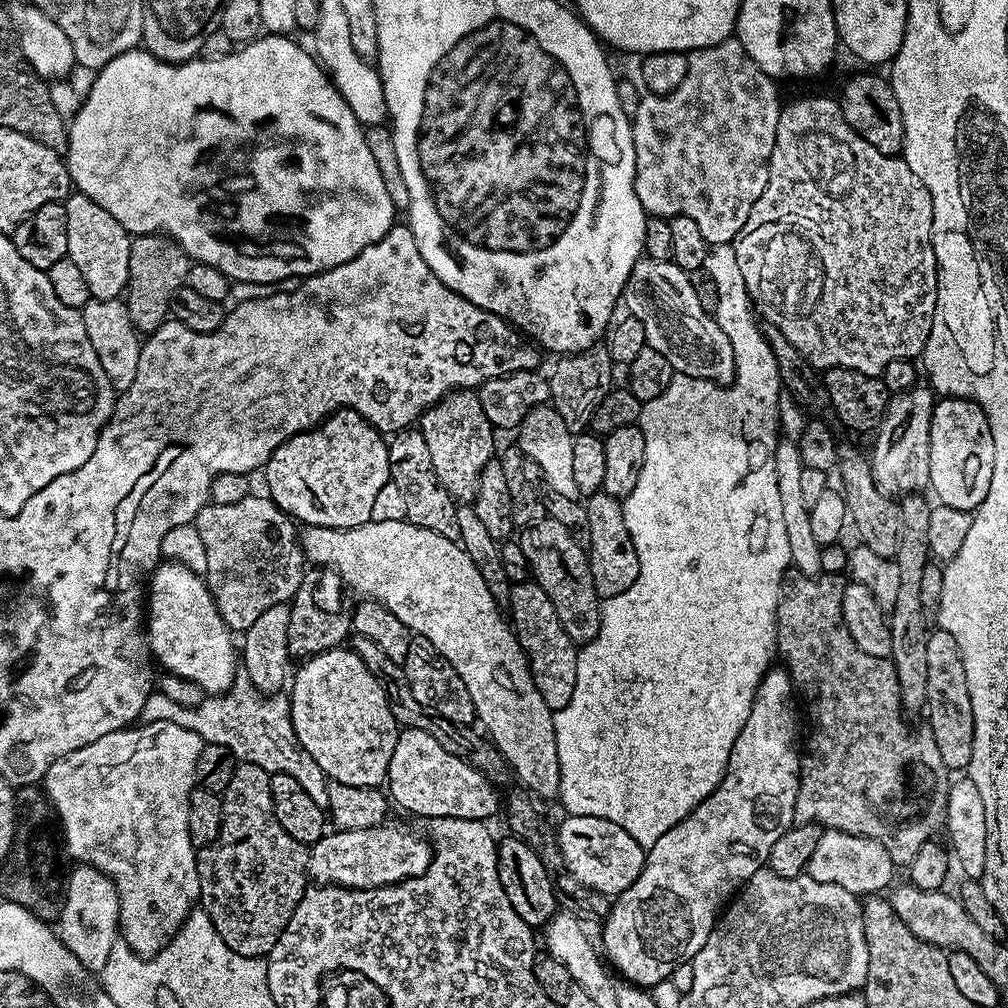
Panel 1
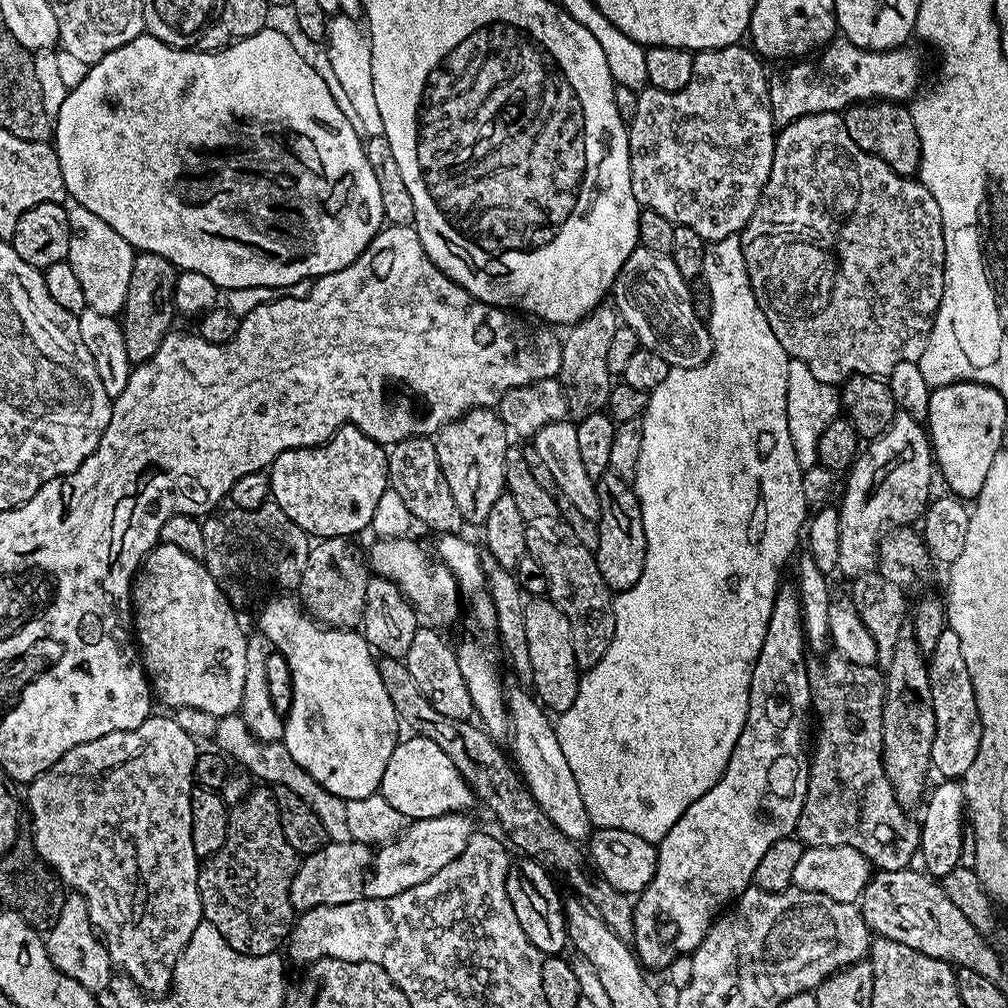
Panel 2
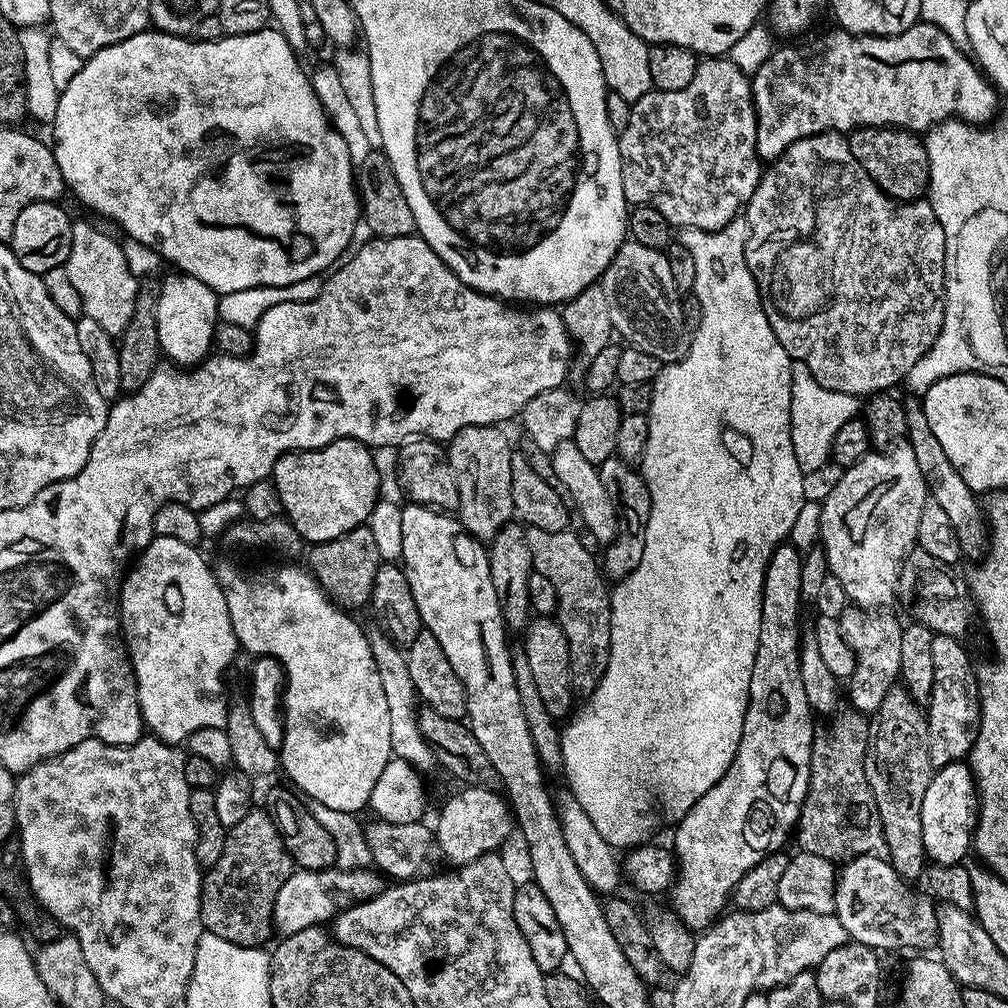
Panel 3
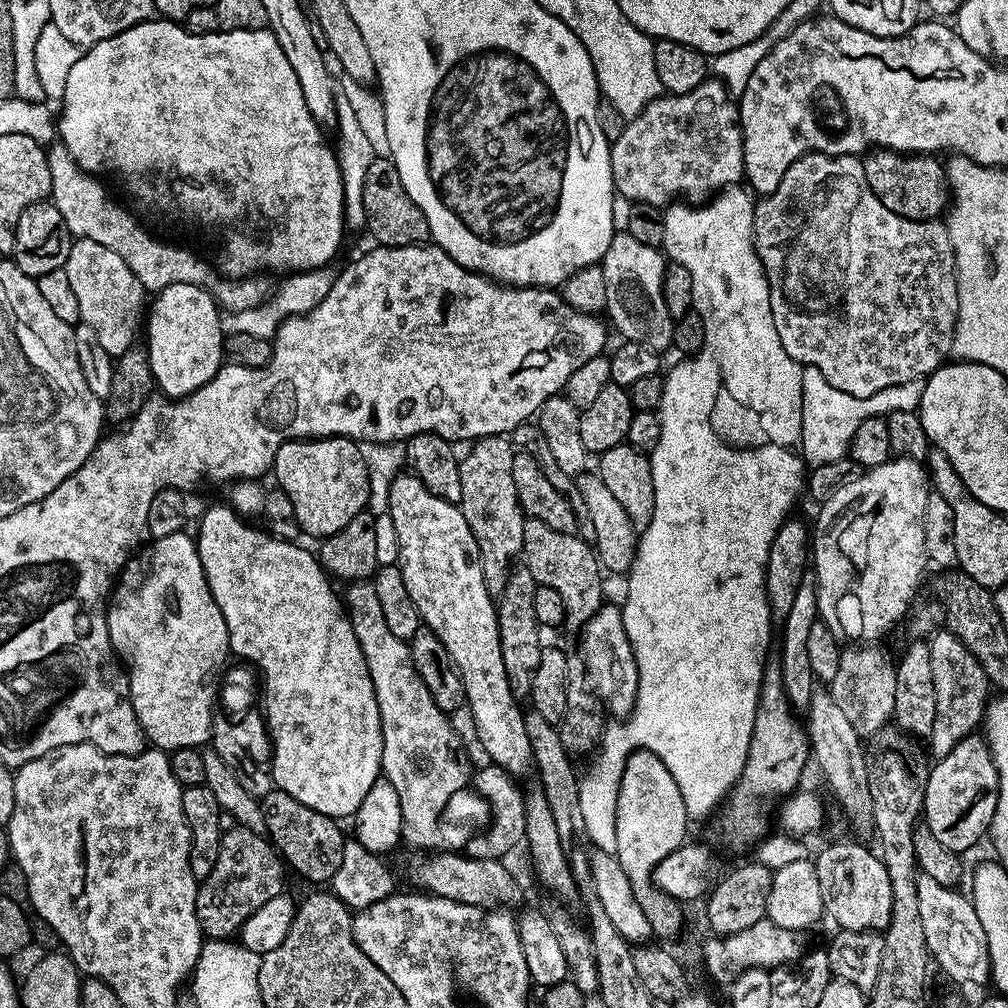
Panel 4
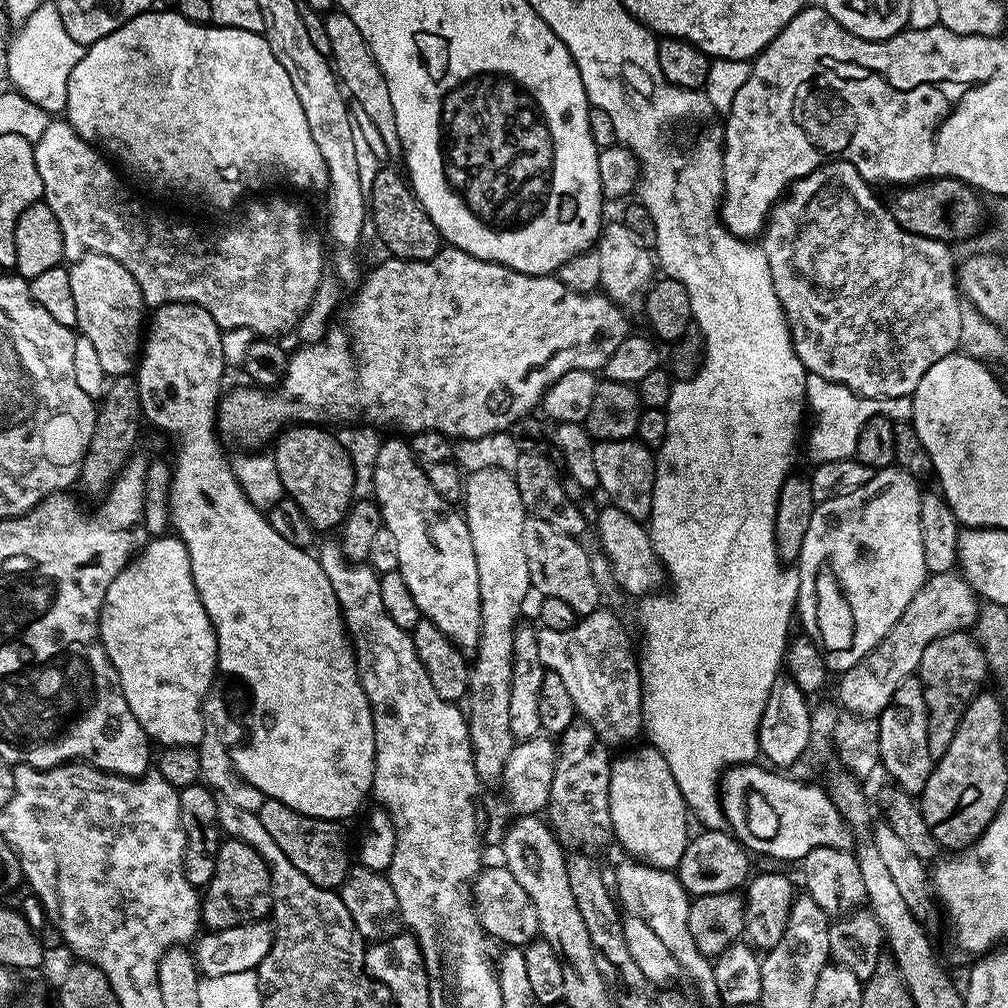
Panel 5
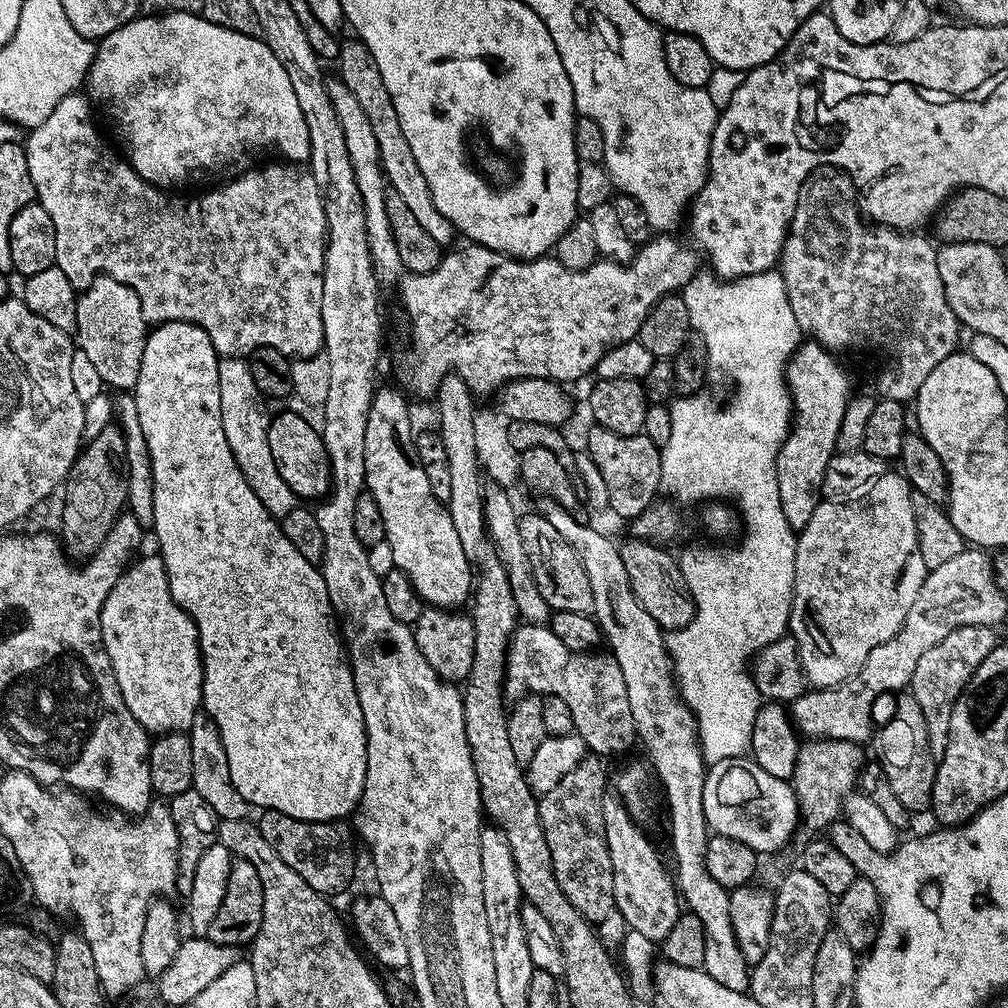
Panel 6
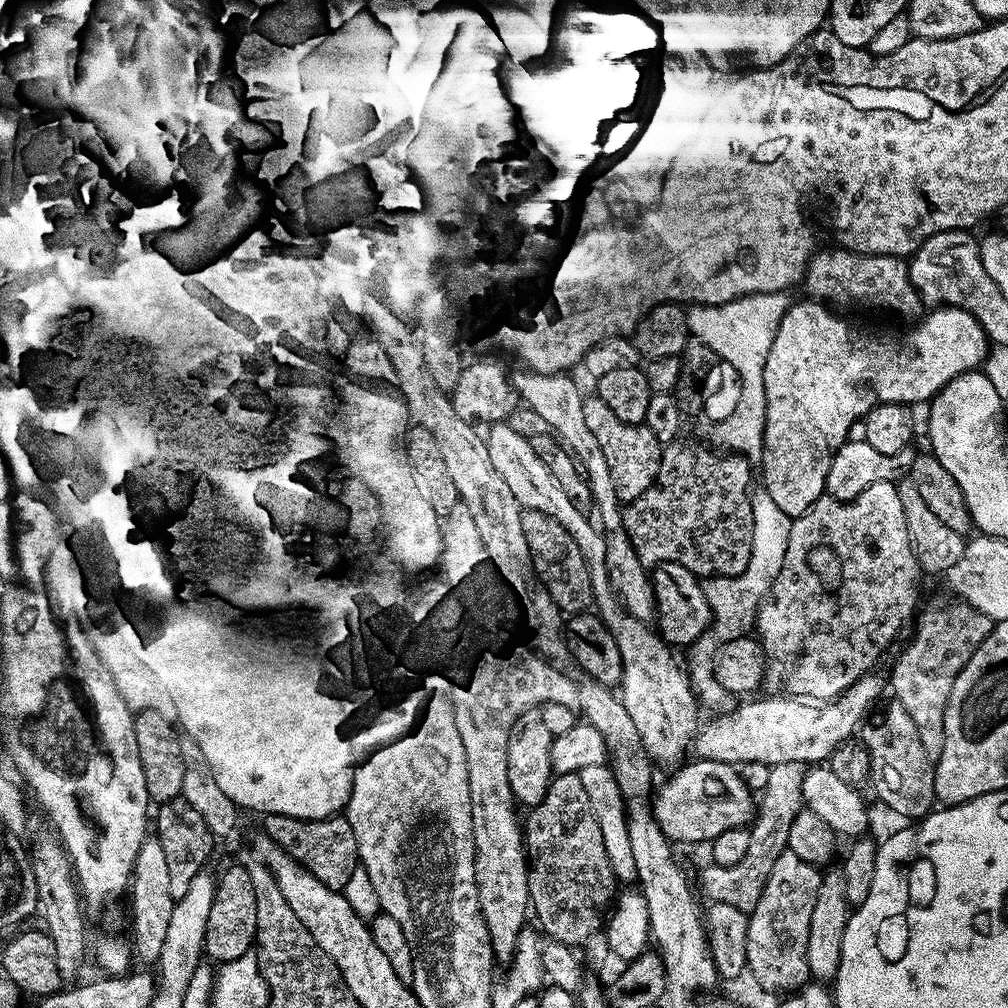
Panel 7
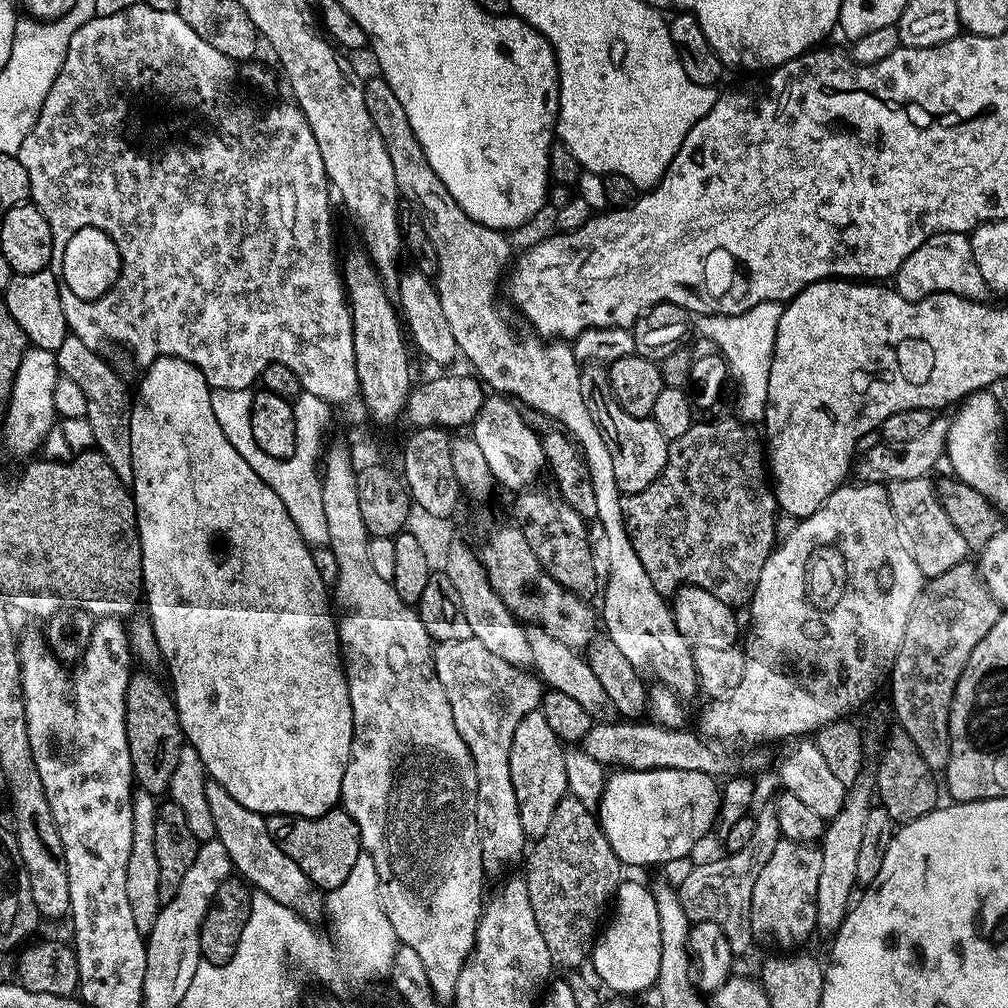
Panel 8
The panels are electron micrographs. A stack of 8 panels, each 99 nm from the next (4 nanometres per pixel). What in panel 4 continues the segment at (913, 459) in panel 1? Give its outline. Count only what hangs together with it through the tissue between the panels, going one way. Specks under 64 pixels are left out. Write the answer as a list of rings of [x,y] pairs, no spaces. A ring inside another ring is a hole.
[[[893,458],[887,460],[882,466],[861,471],[854,482],[849,482],[842,486],[828,500],[819,505],[820,517],[816,520],[816,528],[810,532],[810,564],[814,569],[814,579],[816,581],[816,611],[819,619],[827,624],[829,628],[835,630],[845,641],[848,642],[876,642],[879,636],[884,636],[904,615],[909,615],[908,607],[912,604],[912,599],[916,596],[916,591],[920,588],[920,579],[924,576],[926,569],[926,557],[924,554],[924,511],[926,510],[926,498],[930,491],[930,481],[925,465],[919,460],[906,460],[903,458]]]

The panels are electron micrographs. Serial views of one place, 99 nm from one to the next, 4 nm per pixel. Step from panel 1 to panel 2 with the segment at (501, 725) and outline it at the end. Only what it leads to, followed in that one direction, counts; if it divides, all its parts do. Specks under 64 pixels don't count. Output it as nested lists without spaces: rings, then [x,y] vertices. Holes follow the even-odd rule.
[[[393,536],[380,538],[375,541],[369,552],[366,552],[366,560],[371,571],[375,575],[394,582],[402,590],[402,594],[425,621],[433,625],[448,624],[460,612],[460,599],[462,593],[456,587],[456,578],[445,564],[437,562],[428,552],[408,536]],[[509,687],[506,692],[510,741],[512,740],[510,756],[514,767],[530,790],[531,796],[538,802],[539,808],[550,818],[550,822],[553,822],[562,834],[566,834],[569,840],[585,841],[591,835],[592,823],[578,791],[578,782],[562,755],[562,746],[558,746],[555,723],[527,687],[516,687],[520,688]]]

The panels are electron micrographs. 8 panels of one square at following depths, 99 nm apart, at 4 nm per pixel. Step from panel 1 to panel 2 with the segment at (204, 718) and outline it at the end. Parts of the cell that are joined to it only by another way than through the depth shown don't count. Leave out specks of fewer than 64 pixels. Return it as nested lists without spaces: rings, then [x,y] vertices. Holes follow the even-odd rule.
[[[237,714],[219,717],[214,744],[225,757],[231,758],[233,761],[236,759],[240,763],[237,765],[250,772],[257,781],[268,786],[281,784],[286,786],[286,790],[294,790],[294,794],[298,794],[298,798],[302,798],[302,802],[306,802],[306,806],[310,806],[310,810],[314,810],[314,814],[318,814],[318,818],[322,822],[322,830],[326,830],[328,840],[331,843],[347,844],[352,840],[346,823],[345,800],[330,794],[330,790],[326,790],[324,786],[314,782],[314,778],[310,778],[310,774],[306,774],[306,770],[302,770],[302,766],[298,766],[298,762],[294,762],[294,758],[290,758],[283,743],[265,742],[258,739],[248,729],[244,719]]]

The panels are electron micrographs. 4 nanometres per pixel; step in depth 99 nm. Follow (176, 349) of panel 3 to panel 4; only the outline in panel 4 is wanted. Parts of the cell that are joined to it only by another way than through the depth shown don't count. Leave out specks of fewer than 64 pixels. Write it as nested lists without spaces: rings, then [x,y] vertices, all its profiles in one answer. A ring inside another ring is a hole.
[[[197,284],[166,286],[151,297],[146,312],[146,347],[155,387],[159,391],[161,388],[165,397],[188,396],[218,374],[225,363],[221,317],[221,309],[212,293]]]

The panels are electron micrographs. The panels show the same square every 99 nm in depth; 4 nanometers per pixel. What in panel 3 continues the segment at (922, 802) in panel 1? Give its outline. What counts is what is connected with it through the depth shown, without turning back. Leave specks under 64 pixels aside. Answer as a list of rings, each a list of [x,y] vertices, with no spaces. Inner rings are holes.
[[[847,711],[831,717],[832,733],[812,737],[808,793],[794,829],[794,840],[803,851],[833,862],[854,856],[878,856],[886,848],[878,806],[864,769],[870,748],[870,724],[861,713]]]

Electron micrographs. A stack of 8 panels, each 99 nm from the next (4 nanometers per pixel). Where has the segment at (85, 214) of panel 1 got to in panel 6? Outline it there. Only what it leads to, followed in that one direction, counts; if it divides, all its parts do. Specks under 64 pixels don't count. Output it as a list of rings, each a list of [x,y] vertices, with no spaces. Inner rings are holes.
[[[97,275],[77,295],[75,343],[79,351],[90,358],[98,369],[98,378],[109,389],[135,389],[138,382],[138,370],[142,370],[142,350],[146,350],[146,338],[150,325],[142,314],[142,302],[138,294],[113,276]]]

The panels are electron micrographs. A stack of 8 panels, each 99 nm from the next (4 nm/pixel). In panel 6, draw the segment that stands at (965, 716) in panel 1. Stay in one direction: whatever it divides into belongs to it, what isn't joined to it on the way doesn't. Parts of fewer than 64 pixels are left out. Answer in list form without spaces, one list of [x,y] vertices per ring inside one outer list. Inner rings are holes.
[[[983,624],[982,626],[962,626],[954,630],[954,634],[946,634],[938,646],[926,650],[914,669],[910,694],[918,707],[922,709],[922,718],[926,718],[926,734],[930,742],[932,756],[937,762],[944,756],[946,742],[950,738],[950,714],[954,714],[954,706],[962,694],[962,690],[970,682],[974,670],[997,646],[997,629]]]

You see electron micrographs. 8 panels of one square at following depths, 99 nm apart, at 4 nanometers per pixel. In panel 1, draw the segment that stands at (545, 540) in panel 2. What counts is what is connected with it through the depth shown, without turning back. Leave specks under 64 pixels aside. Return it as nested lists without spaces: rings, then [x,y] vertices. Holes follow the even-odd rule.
[[[552,514],[532,524],[523,525],[518,532],[518,542],[522,546],[522,554],[526,554],[528,571],[531,579],[542,590],[546,590],[546,598],[554,602],[554,610],[558,610],[558,622],[562,622],[562,630],[570,637],[573,644],[583,646],[598,634],[600,629],[601,599],[594,590],[594,577],[590,574],[590,562],[585,545],[572,537],[572,532]]]

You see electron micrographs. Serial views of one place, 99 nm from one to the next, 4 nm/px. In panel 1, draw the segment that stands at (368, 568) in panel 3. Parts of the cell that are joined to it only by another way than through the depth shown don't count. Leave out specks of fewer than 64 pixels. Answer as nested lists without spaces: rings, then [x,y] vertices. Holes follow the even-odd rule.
[[[312,566],[305,571],[304,581],[290,601],[289,657],[307,658],[331,648],[339,648],[353,635],[353,601],[348,601],[349,589],[332,568]]]

